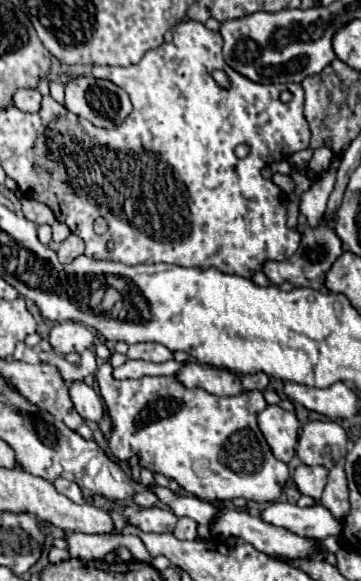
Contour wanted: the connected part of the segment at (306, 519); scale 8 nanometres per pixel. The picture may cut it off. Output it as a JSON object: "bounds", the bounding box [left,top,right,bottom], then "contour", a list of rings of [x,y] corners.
{"bounds":[261,503,341,539],"contour":[[[271,503],[265,511],[261,511],[261,519],[277,527],[289,527],[289,531],[297,531],[297,535],[309,535],[315,539],[341,535],[341,523],[321,503],[311,507]]]}

